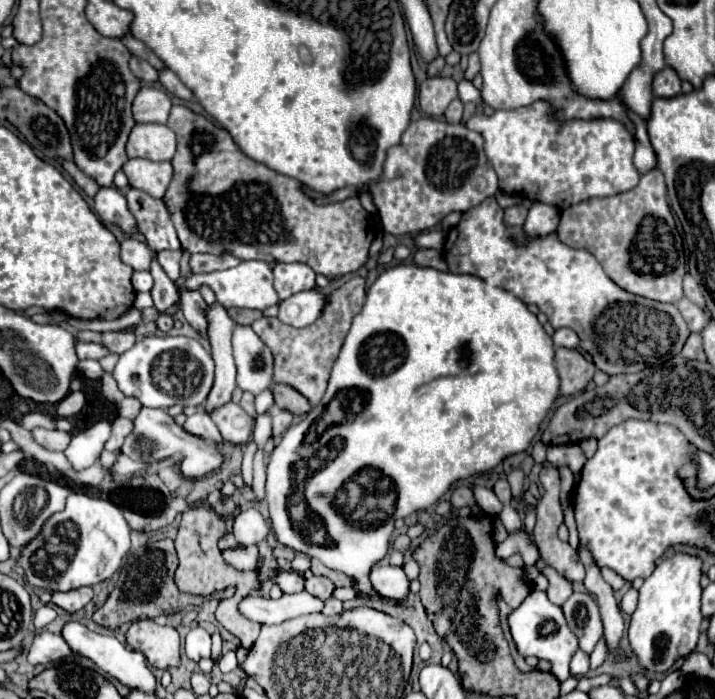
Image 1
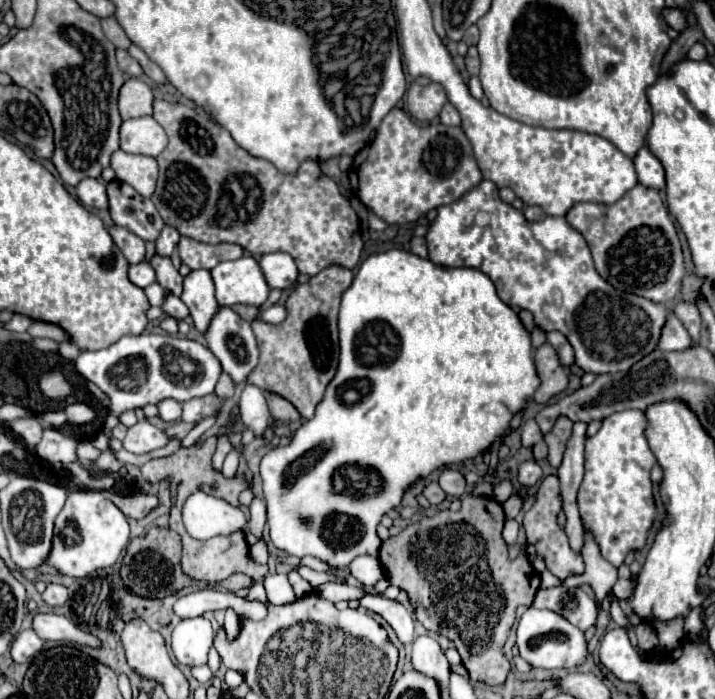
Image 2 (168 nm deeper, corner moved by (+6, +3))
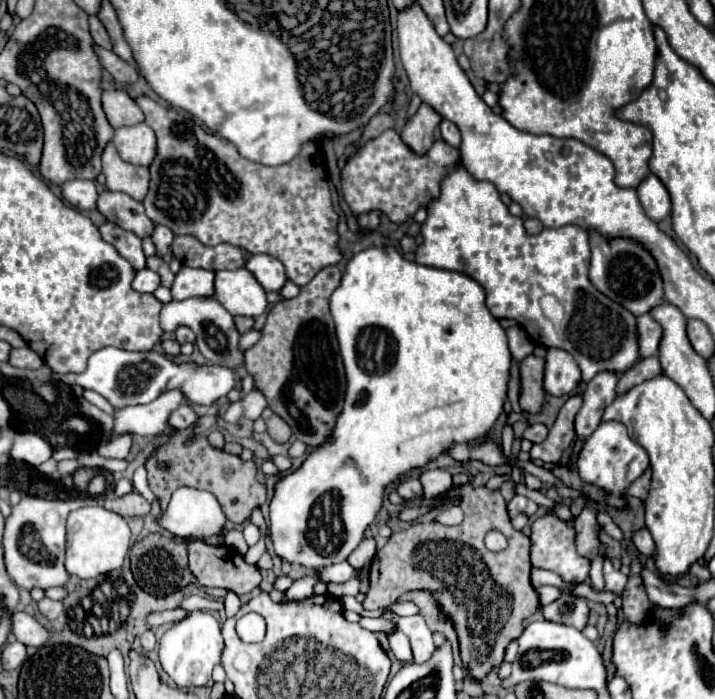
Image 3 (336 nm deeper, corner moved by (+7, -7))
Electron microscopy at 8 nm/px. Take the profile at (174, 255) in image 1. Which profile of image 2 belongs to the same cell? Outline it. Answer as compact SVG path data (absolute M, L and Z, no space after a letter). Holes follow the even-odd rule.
M164 226L162 234L156 240L156 254L158 256L172 256L174 248L178 246L178 240L180 240L178 230L170 228L170 226Z

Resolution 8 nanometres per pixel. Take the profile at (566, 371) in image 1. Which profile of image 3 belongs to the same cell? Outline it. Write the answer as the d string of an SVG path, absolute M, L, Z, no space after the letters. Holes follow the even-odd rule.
M529 354L527 358L521 360L519 372L521 372L521 394L519 394L519 406L535 414L541 410L543 400L545 400L545 390L543 390L543 366L545 360Z

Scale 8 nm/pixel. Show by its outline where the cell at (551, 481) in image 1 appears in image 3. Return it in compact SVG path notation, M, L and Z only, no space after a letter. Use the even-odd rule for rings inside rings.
M547 512L545 516L537 518L533 522L533 532L531 532L531 564L537 568L551 570L551 572L559 574L563 580L585 582L589 578L591 560L577 554L575 536L577 536L575 528L571 524L561 522L553 512Z

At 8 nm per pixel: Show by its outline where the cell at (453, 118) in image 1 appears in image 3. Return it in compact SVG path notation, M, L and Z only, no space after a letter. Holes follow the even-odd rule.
M443 120L443 122L441 122L441 136L443 136L443 140L445 140L449 146L459 148L459 144L461 144L461 134L459 134L459 128L457 128L453 122L449 122L449 120Z

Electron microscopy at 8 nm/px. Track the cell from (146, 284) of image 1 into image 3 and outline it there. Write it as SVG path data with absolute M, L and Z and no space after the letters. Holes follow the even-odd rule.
M143 268L137 272L135 280L133 280L133 290L137 292L155 292L157 286L159 286L159 274L149 270L149 268Z

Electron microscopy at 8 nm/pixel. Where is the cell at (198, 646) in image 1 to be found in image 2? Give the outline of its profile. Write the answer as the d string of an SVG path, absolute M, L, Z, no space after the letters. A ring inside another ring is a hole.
M206 618L182 620L172 632L172 652L180 664L200 666L206 664L214 632Z

